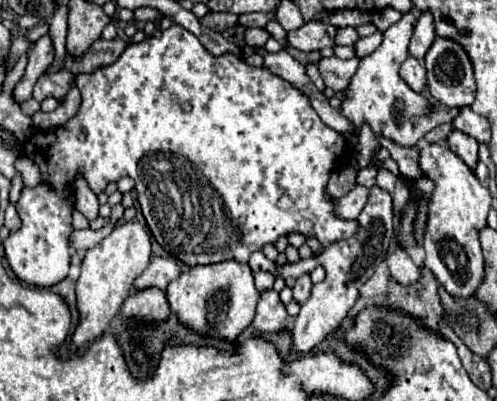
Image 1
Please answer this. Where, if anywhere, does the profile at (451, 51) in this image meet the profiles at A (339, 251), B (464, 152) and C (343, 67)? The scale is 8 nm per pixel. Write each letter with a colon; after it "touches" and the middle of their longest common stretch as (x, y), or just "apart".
A: apart
B: apart
C: apart

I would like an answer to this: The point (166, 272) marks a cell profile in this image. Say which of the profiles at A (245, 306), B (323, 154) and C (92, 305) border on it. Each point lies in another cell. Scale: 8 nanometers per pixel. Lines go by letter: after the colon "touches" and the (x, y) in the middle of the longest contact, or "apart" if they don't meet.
A: touches (172, 280)
B: touches (175, 257)
C: touches (141, 272)

